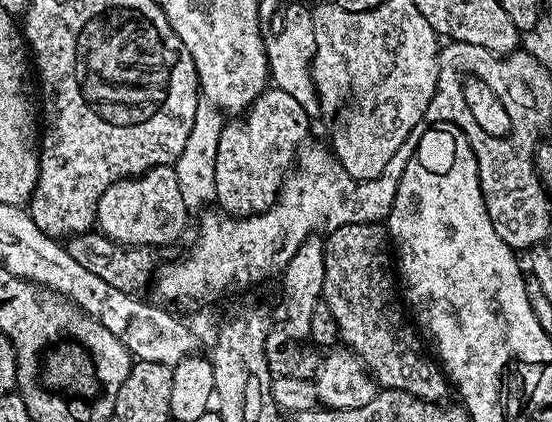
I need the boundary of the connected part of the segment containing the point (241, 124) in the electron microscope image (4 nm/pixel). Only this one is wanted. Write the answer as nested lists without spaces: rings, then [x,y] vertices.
[[[276,88],[265,89],[250,104],[244,114],[226,121],[219,136],[219,148],[215,152],[215,199],[216,205],[224,213],[239,218],[247,218],[251,214],[262,214],[281,193],[281,185],[297,157],[298,150],[306,145],[311,117],[303,110],[303,106],[290,95]]]

